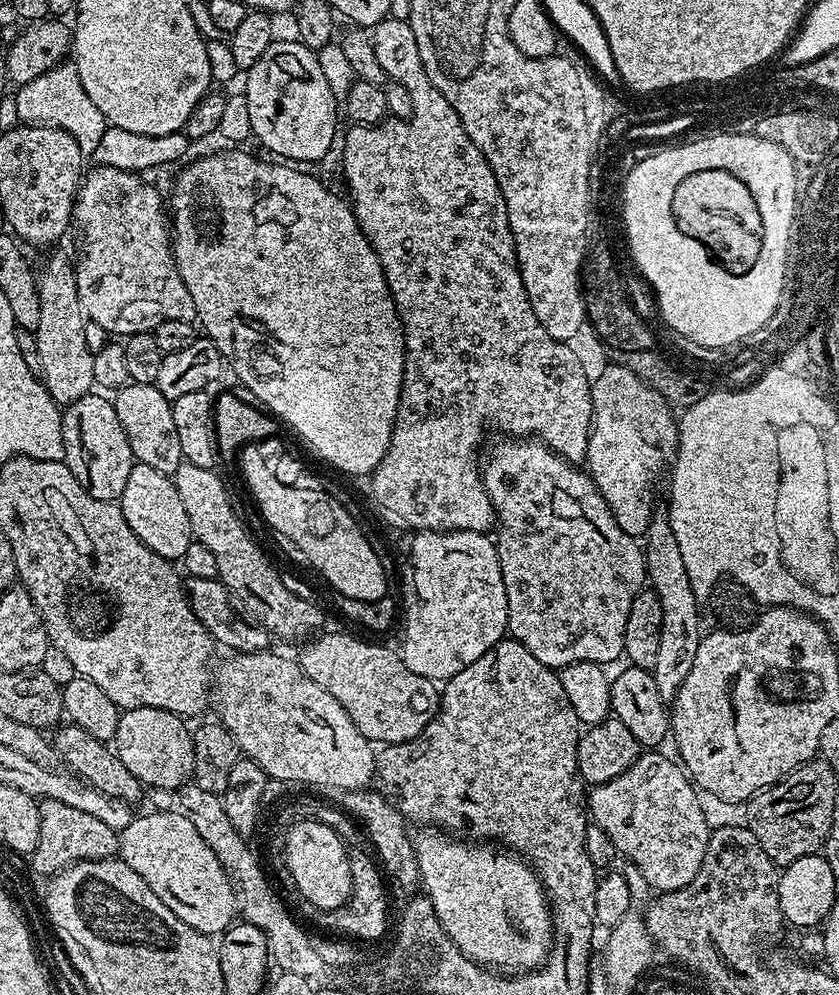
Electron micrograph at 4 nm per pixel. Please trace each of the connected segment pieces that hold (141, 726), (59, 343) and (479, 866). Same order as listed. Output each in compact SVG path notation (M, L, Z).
M129 708L121 711L114 751L116 756L148 788L181 788L192 780L194 746L185 717L157 708Z
M62 254L52 255L43 266L39 269L37 275L37 288L39 290L39 306L41 307L41 315L38 317L34 334L35 341L38 347L36 355L36 364L39 373L42 377L42 383L47 392L49 392L54 402L60 406L67 406L89 395L95 387L94 378L94 356L86 346L85 326L87 324L84 311L81 308L81 303L78 302L77 278L76 269L73 261L68 260Z
M440 830L417 832L420 833L415 833L414 843L422 892L432 903L432 909L442 930L451 938L454 946L458 946L458 950L466 954L468 960L501 974L535 972L541 967L552 950L552 909L548 906L544 887L532 871L532 865L511 851L495 852L492 849L495 847L488 842L473 846L463 839L449 838Z

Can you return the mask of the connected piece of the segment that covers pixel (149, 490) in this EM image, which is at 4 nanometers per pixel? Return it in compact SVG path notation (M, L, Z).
M133 463L130 478L126 478L126 490L122 490L118 503L130 530L138 534L138 538L150 551L169 562L183 561L186 546L190 546L194 541L190 518L182 507L182 498L178 498L178 490L172 477L162 474L162 470Z

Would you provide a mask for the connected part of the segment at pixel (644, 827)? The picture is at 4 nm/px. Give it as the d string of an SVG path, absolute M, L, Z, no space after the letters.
M641 751L624 773L605 784L595 785L586 796L586 811L591 823L610 834L610 842L614 842L617 853L627 863L638 866L638 870L642 870L642 878L646 878L646 882L657 893L678 890L690 883L694 874L698 874L698 866L702 866L702 858L706 854L710 831L710 823L704 817L704 808L700 805L702 796L696 785L671 755L663 756L660 752Z

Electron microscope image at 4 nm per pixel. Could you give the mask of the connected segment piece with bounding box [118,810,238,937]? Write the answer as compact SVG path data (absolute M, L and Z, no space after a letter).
M148 810L145 816L133 815L130 826L118 835L119 859L124 860L186 926L194 926L194 930L210 937L228 931L238 916L238 893L222 862L218 862L214 850L206 844L206 838L194 830L187 818L173 812Z

